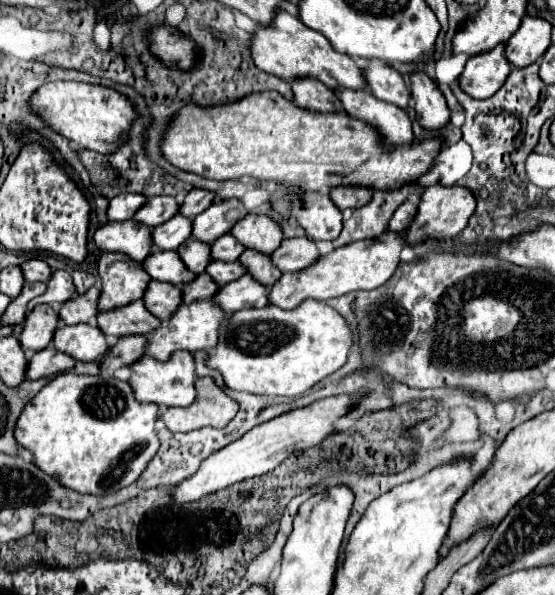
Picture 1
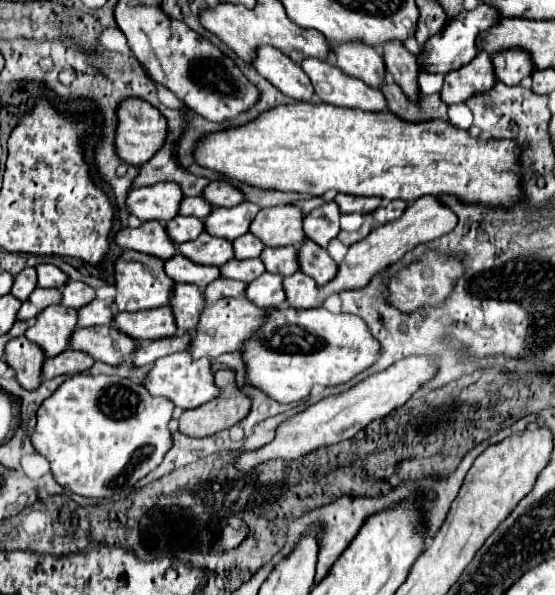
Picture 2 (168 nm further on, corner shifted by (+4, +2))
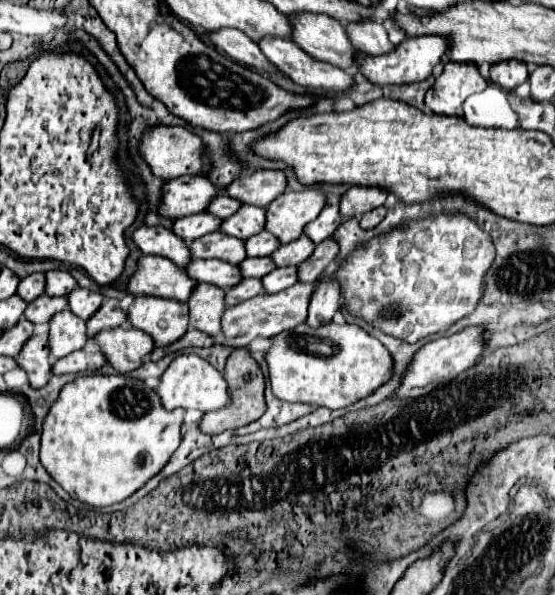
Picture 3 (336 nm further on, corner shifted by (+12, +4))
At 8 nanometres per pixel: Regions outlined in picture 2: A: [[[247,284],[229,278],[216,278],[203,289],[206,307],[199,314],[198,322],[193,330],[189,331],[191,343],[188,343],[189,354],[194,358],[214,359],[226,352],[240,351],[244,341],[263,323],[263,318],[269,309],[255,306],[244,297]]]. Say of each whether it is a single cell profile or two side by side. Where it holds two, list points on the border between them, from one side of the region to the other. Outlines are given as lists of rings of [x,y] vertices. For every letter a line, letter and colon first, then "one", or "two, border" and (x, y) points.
A: two, border (242, 296), (220, 297), (211, 304), (206, 305)

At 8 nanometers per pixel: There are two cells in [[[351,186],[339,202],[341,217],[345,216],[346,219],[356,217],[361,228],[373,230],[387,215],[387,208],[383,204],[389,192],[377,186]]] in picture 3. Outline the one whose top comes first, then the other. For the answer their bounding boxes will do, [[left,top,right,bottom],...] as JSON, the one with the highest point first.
[[339,185,389,219],[359,206,387,230]]

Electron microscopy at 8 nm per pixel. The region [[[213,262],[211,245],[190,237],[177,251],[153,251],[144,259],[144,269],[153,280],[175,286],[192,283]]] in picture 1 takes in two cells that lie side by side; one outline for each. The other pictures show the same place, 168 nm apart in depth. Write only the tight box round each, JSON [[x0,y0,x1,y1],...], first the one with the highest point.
[[177,237,213,275],[143,251,199,287]]

